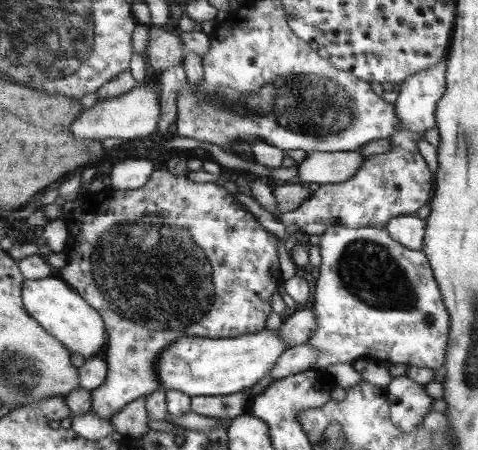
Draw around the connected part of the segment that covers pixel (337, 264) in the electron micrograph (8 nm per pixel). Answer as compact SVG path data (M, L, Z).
M329 227L321 236L321 243L318 245L321 250L320 276L315 281L315 294L313 296L315 302L313 310L315 310L317 320L317 330L309 336L307 343L319 353L319 358L315 360L315 364L311 368L325 370L329 365L354 363L358 359L369 359L382 361L386 364L406 364L406 366L425 366L435 370L443 366L445 362L445 354L447 354L447 340L449 340L450 317L443 303L439 285L435 280L433 269L429 264L427 254L416 249L409 249L405 245L401 245L395 240L385 228L361 227Z

